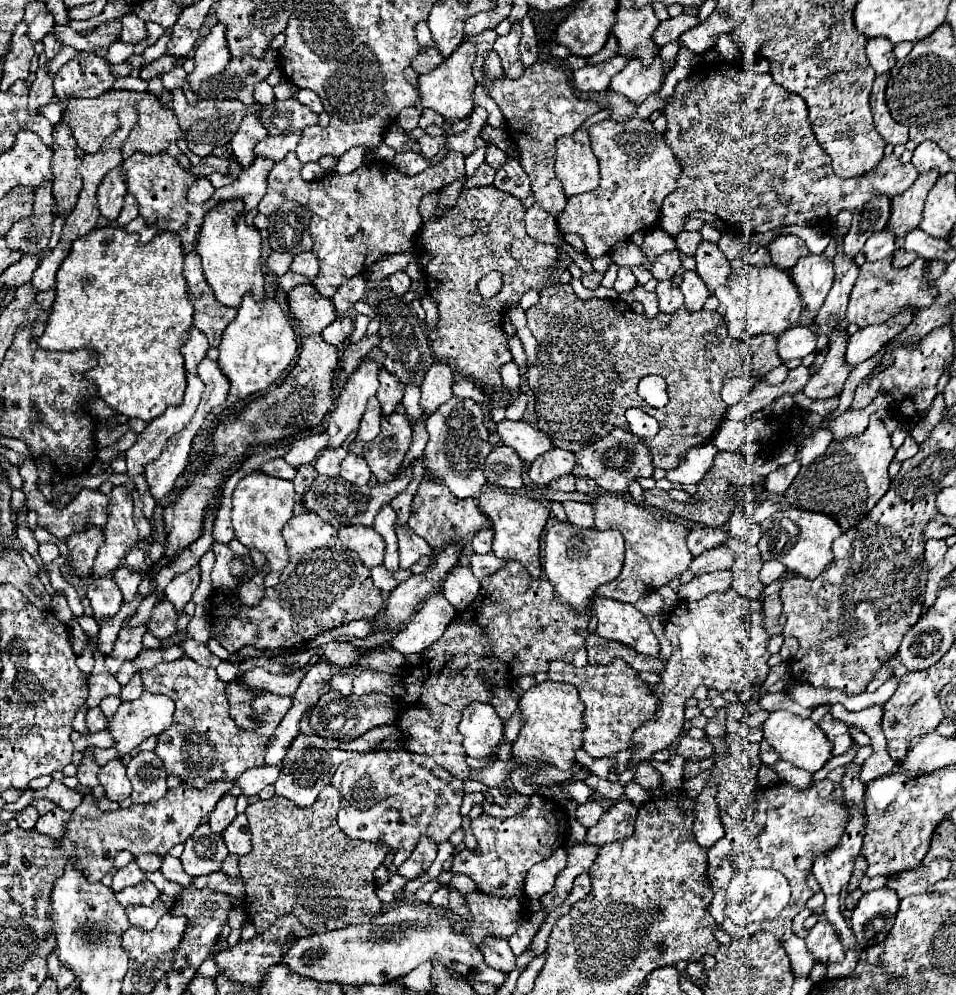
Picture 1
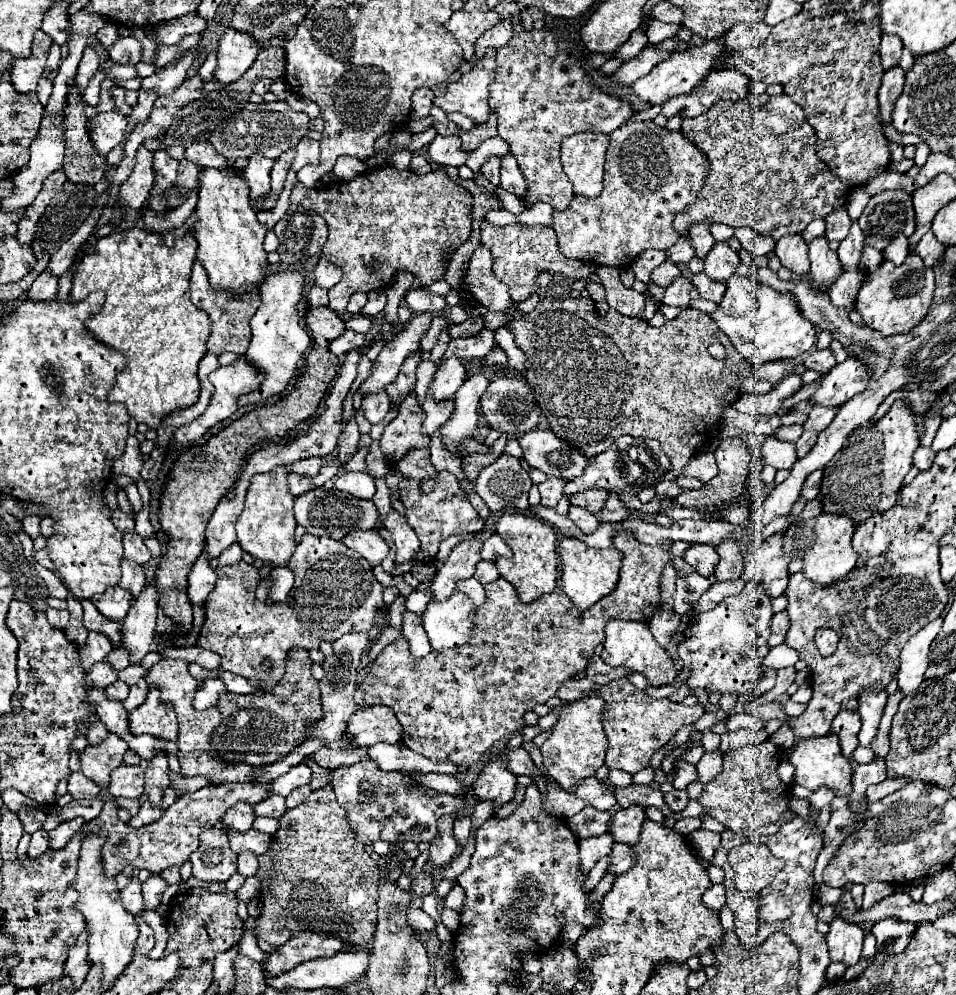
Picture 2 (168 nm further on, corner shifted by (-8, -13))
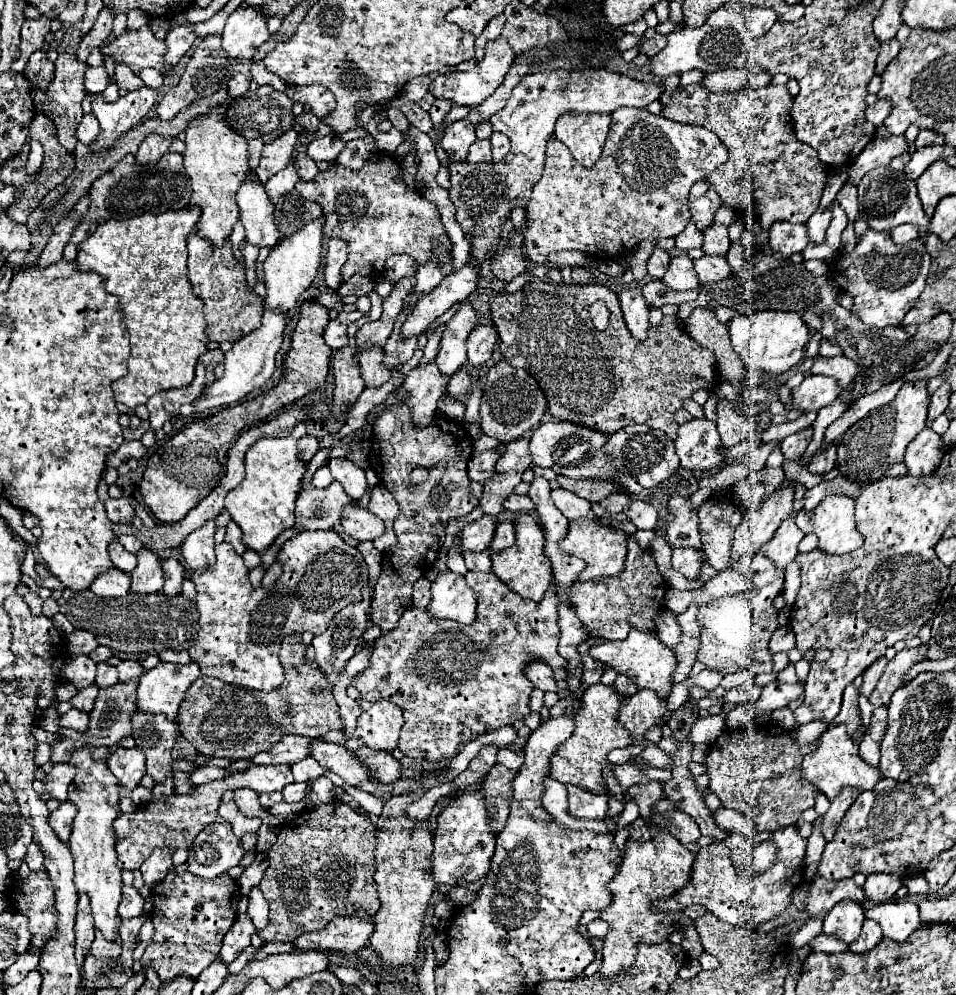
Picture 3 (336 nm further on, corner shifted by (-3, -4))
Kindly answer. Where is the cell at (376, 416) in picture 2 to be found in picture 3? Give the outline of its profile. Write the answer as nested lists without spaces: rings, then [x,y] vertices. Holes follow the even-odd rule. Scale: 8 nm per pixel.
[[[367,345],[361,353],[361,371],[367,387],[381,387],[389,381],[391,369],[383,363],[383,349],[377,345]]]

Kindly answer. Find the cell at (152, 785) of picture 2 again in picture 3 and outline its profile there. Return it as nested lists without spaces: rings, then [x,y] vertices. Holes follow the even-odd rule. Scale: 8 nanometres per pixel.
[[[135,711],[131,715],[131,725],[131,735],[147,757],[147,773],[157,783],[165,783],[173,773],[171,751],[181,735],[177,723],[169,721],[165,715]]]

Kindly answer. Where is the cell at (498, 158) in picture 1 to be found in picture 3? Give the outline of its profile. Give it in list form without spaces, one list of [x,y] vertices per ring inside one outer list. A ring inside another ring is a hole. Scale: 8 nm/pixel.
[[[475,141],[469,147],[469,155],[467,155],[469,163],[483,163],[483,161],[491,161],[491,147],[489,141]]]

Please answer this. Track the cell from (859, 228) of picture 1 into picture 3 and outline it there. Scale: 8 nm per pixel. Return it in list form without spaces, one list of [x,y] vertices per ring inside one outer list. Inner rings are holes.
[[[889,165],[875,167],[861,179],[857,189],[859,189],[859,209],[861,209],[859,217],[863,221],[867,221],[871,229],[891,231],[893,227],[901,225],[901,223],[915,223],[921,229],[921,239],[927,235],[925,231],[927,231],[929,219],[925,217],[925,211],[921,207],[921,199],[917,195],[915,181],[909,179],[905,175],[905,171],[893,171]]]

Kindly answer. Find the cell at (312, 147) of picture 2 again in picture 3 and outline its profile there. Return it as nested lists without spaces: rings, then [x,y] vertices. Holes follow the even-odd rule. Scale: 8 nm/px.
[[[321,137],[313,139],[307,147],[307,153],[313,161],[335,161],[337,155],[343,151],[345,141],[339,137]]]

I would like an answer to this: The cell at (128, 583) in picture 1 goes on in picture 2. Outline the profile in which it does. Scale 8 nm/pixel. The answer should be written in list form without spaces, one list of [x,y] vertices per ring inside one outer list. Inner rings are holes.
[[[122,558],[122,580],[120,580],[120,586],[122,588],[128,588],[130,594],[134,598],[140,596],[140,592],[146,588],[146,576],[144,576],[144,568],[132,560],[126,560]]]

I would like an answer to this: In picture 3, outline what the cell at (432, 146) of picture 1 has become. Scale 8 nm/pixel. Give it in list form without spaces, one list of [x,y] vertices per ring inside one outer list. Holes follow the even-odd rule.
[[[461,119],[455,123],[449,123],[443,139],[441,139],[441,147],[447,151],[447,155],[455,161],[463,161],[467,159],[467,147],[471,147],[471,143],[475,143],[475,127],[471,125],[471,121]]]

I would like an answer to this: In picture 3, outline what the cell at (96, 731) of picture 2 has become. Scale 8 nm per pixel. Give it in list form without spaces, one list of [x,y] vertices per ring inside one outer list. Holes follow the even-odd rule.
[[[69,709],[65,715],[61,715],[57,719],[59,727],[69,727],[69,729],[75,729],[79,733],[87,731],[87,723],[89,723],[89,715],[83,711],[77,711],[77,709]]]

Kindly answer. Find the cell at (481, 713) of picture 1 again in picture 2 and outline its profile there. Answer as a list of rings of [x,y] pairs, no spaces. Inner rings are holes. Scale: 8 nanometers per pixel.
[[[506,752],[494,754],[478,774],[476,782],[472,784],[472,792],[476,800],[492,800],[494,812],[504,804],[510,802],[516,790],[516,776],[508,770],[510,758]]]

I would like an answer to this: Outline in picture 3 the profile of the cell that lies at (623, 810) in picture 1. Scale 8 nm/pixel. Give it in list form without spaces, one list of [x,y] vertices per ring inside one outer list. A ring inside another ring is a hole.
[[[649,781],[643,785],[633,785],[629,789],[631,799],[639,805],[639,813],[643,819],[649,819],[653,815],[653,805],[659,799],[665,799],[665,791],[663,791],[663,781]]]

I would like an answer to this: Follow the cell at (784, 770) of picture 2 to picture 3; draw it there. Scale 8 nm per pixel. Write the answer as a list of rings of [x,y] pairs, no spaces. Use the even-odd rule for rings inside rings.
[[[809,723],[809,725],[799,725],[797,729],[795,729],[795,741],[797,741],[797,745],[807,745],[807,743],[813,743],[815,741],[815,737],[819,737],[819,735],[823,735],[825,731],[829,729],[829,723]]]

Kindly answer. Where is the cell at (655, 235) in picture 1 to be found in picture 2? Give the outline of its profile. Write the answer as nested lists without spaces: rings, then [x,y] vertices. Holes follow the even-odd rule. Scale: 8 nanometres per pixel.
[[[678,238],[678,242],[666,250],[666,256],[674,264],[688,264],[694,258],[694,250],[690,246],[690,238]]]

